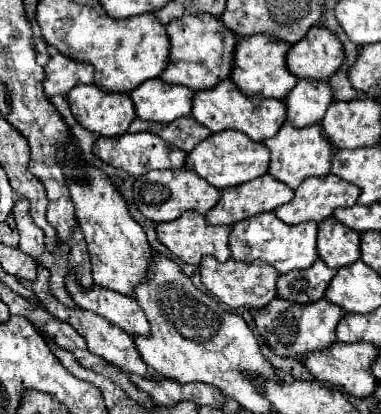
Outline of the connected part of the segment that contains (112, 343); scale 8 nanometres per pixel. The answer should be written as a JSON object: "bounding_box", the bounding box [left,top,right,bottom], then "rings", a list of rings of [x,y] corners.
{"bounding_box":[62,308,154,378],"rings":[[[68,308],[68,310],[66,310],[66,316],[64,316],[62,320],[68,322],[68,324],[72,324],[72,328],[74,328],[76,332],[80,332],[80,336],[86,340],[88,350],[90,350],[92,354],[96,354],[96,356],[108,360],[110,364],[114,364],[114,366],[120,368],[122,372],[132,372],[132,374],[146,376],[146,378],[152,378],[152,376],[154,376],[152,370],[144,364],[144,360],[140,360],[140,354],[136,352],[136,344],[134,344],[132,336],[128,336],[128,334],[126,334],[122,328],[118,328],[116,324],[112,324],[112,322],[104,320],[102,316],[96,316],[96,314],[92,314],[92,312],[84,312],[82,308],[76,308],[76,310]]]}

